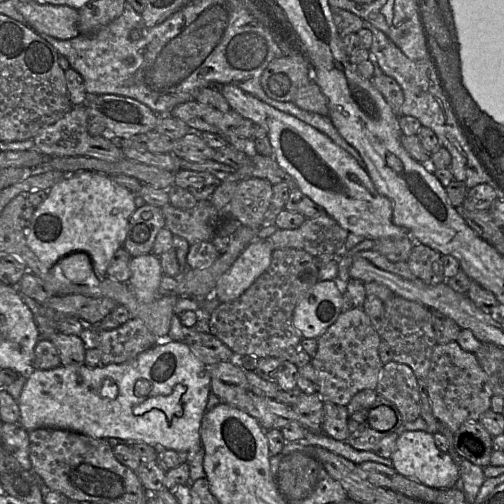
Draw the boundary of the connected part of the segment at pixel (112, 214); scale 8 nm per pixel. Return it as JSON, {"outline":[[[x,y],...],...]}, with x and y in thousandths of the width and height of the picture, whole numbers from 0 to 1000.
{"outline":[[[181,339],[149,341],[149,345],[133,347],[133,351],[129,351],[125,357],[109,365],[97,377],[93,395],[69,415],[67,427],[62,435],[60,450],[56,458],[52,458],[54,486],[60,492],[60,496],[77,512],[83,526],[87,528],[87,544],[91,540],[103,544],[101,536],[105,528],[117,522],[123,514],[135,510],[137,506],[153,500],[167,500],[181,512],[185,536],[194,554],[202,556],[210,552],[212,532],[220,520],[220,514],[224,512],[228,500],[238,490],[246,488],[246,480],[254,460],[256,433],[272,415],[266,399],[268,387],[270,385],[258,381],[246,369],[240,369],[238,365],[228,361],[216,347],[204,347]]]}

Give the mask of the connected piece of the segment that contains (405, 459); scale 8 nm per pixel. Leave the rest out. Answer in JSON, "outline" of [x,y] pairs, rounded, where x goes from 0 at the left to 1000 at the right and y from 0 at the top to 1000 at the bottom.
{"outline":[[[804,855],[790,865],[784,891],[774,907],[780,927],[796,942],[849,966],[877,970],[903,966],[911,952],[911,927],[889,899],[873,893],[859,859],[843,855]]]}

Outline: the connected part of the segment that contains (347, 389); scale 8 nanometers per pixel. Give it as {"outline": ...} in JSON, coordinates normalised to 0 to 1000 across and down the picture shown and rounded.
{"outline":[[[708,609],[679,619],[629,673],[629,698],[617,712],[617,724],[629,744],[629,780],[643,800],[687,806],[710,778],[746,772],[760,728],[750,698],[756,675],[726,621]]]}

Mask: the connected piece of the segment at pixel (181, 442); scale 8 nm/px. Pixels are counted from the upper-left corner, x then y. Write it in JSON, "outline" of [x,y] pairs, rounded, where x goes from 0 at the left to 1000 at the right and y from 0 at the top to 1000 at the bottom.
{"outline":[[[335,675],[315,677],[304,690],[276,702],[258,716],[242,722],[214,722],[194,728],[173,728],[165,724],[119,724],[95,734],[62,734],[54,756],[46,768],[42,784],[34,794],[40,812],[38,839],[54,853],[73,849],[115,849],[167,861],[187,869],[238,869],[248,873],[268,873],[290,879],[306,889],[319,885],[329,891],[361,895],[373,899],[385,885],[397,883],[397,851],[401,831],[409,819],[413,786],[419,776],[419,752],[409,728],[363,679]]]}

